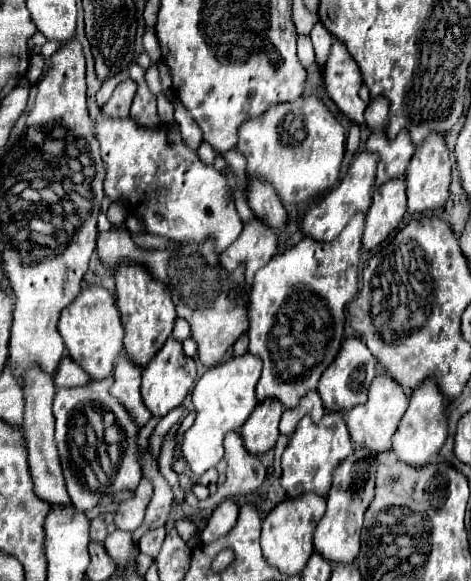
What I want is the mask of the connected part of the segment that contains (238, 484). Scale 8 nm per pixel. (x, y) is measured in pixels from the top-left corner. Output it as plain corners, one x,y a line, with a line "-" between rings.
237,432
225,436
225,462
227,462
227,480
217,488
207,500
197,500
195,494
187,494
187,504
193,508
215,508
225,498
237,494
249,494
261,488
265,480
265,468
259,456
253,456
245,450
243,440

